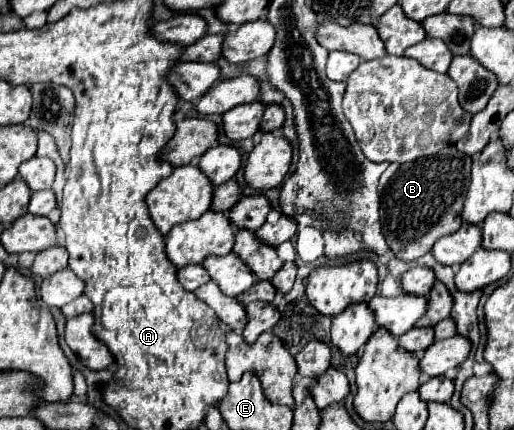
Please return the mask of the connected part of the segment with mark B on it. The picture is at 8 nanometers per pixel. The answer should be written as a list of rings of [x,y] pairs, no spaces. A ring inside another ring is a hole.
[[[445,147],[437,155],[417,159],[413,163],[403,163],[389,185],[381,195],[381,227],[387,239],[389,249],[401,261],[417,261],[425,253],[431,251],[437,239],[455,233],[461,227],[461,207],[465,199],[465,191],[469,189],[469,175],[471,175],[471,157],[461,155],[455,147]]]

